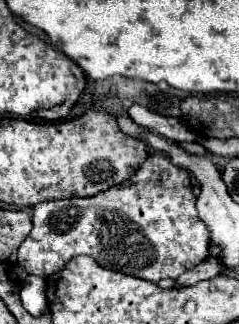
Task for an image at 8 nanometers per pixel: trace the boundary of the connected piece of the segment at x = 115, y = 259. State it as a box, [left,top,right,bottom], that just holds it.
[18,151,210,283]

